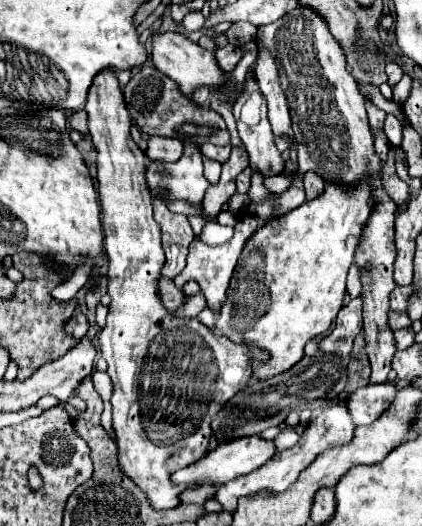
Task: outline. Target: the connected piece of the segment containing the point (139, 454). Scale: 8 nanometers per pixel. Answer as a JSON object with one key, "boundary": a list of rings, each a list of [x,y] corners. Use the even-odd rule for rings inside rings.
{"boundary":[[[114,71],[98,73],[86,101],[88,127],[94,147],[98,149],[98,195],[102,209],[104,249],[108,259],[108,295],[112,297],[106,325],[102,327],[98,341],[100,353],[108,363],[106,373],[112,381],[112,427],[116,433],[118,465],[122,473],[146,493],[152,509],[174,509],[180,505],[180,493],[196,489],[200,485],[174,485],[170,479],[174,471],[194,461],[200,461],[208,451],[208,439],[212,435],[210,425],[196,425],[196,407],[202,417],[216,415],[242,387],[248,385],[252,375],[250,359],[258,357],[266,361],[266,353],[250,349],[248,345],[236,345],[226,337],[218,337],[212,329],[202,325],[196,317],[180,317],[164,309],[158,297],[158,279],[164,265],[164,249],[160,243],[160,229],[152,217],[152,193],[146,183],[146,157],[130,137],[130,115],[124,103],[122,89]]]}

